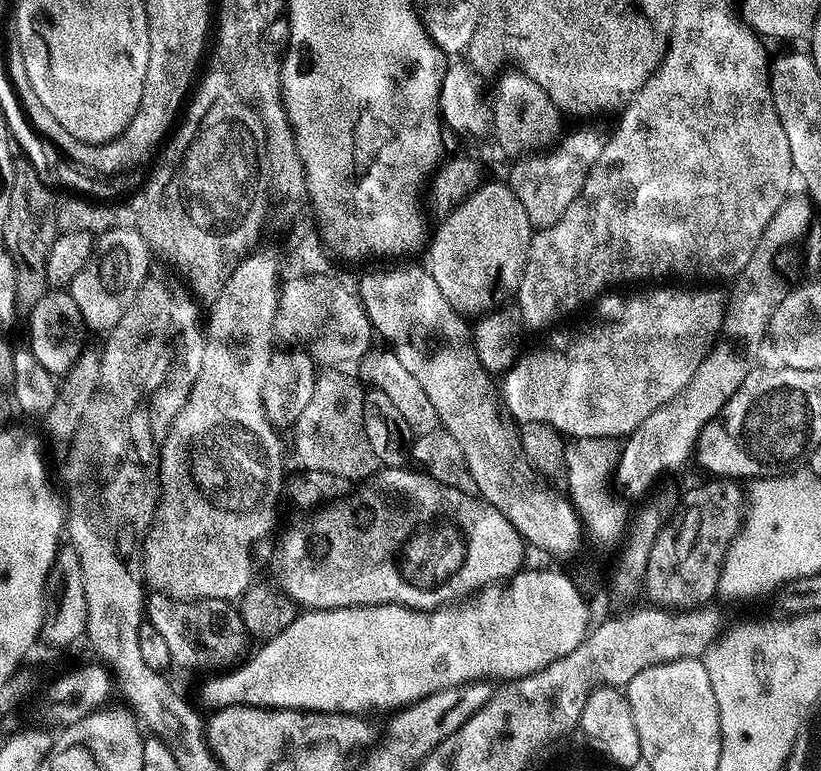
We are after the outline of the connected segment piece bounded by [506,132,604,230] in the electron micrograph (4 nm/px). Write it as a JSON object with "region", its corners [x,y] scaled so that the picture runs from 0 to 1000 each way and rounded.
{"region":[[[697,171],[686,178],[675,196],[664,200],[648,200],[633,205],[619,223],[616,237],[619,245],[641,272],[641,283],[646,283],[649,297],[657,298],[665,293],[675,293],[694,262],[704,257],[709,241],[716,230],[716,219],[733,200],[736,182],[726,171]]]}

